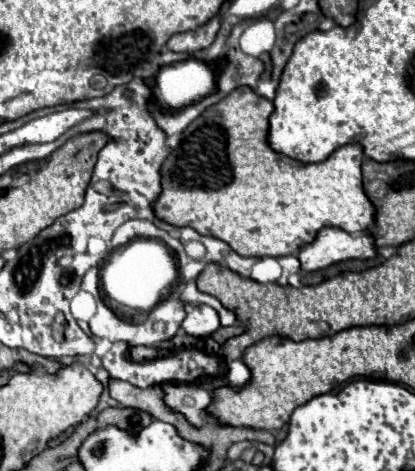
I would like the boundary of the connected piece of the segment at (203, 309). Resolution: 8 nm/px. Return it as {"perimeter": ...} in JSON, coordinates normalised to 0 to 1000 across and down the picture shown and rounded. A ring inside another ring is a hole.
{"perimeter":[[[467,650],[467,658],[453,662],[453,671],[443,675],[439,696],[458,709],[458,713],[506,713],[511,705],[520,705],[530,696],[530,675],[525,662],[506,650]]]}

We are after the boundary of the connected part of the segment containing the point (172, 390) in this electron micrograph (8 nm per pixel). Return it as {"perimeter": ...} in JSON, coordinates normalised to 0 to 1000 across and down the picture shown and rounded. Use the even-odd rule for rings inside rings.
{"perimeter":[[[395,815],[395,854],[439,875],[458,900],[492,904],[506,892],[501,862],[511,858],[511,841],[501,828],[477,824],[467,815]]]}

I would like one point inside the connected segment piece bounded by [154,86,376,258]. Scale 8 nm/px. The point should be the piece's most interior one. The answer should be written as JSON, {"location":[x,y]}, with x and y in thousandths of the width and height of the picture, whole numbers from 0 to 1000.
{"location":[549,389]}

